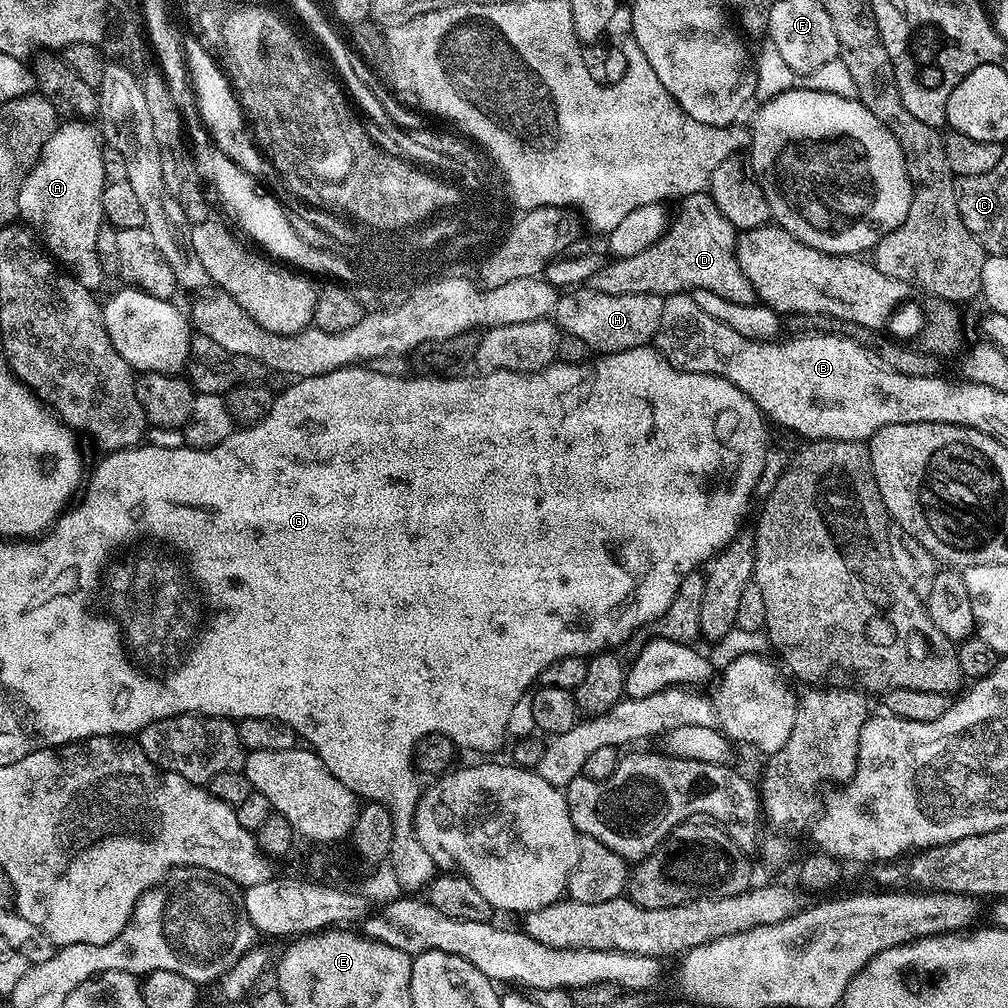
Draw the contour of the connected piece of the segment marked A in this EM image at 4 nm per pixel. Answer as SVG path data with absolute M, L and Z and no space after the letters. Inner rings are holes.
M68 120L61 123L55 135L48 141L38 162L32 167L18 196L19 219L39 237L43 247L67 269L76 281L93 290L99 289L99 284L105 283L106 280L102 266L98 262L96 249L98 230L100 225L105 223L100 201L106 183L102 174L101 147L101 133L91 123L80 120Z

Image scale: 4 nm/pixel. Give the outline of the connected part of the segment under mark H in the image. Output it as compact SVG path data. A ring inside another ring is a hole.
M640 294L640 304L636 300L592 300L592 316L588 316L588 308L580 304L576 308L576 316L568 320L568 328L576 328L574 338L582 338L597 353L621 352L622 350L634 350L651 345L656 338L656 331L662 322L662 306L665 297L654 294Z

